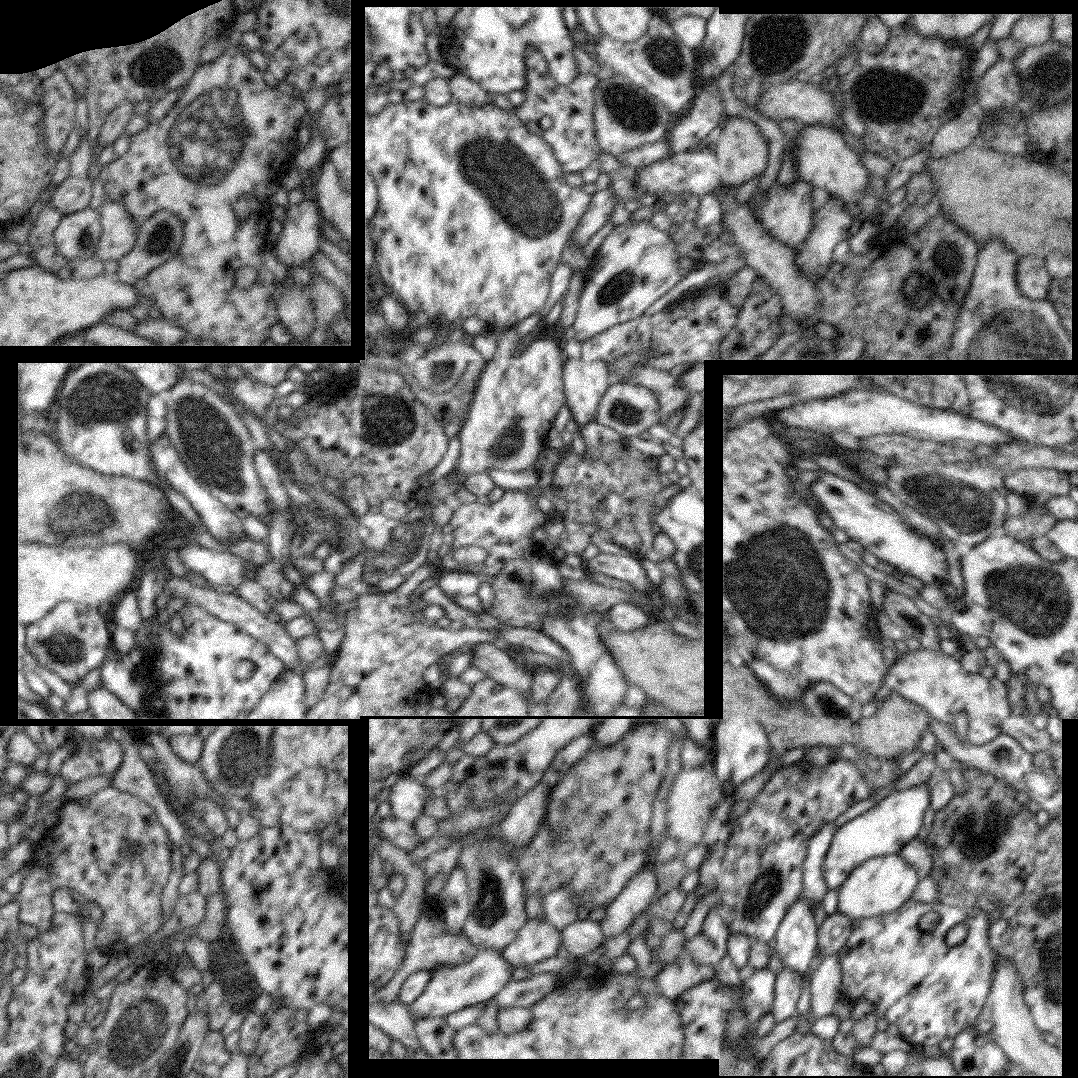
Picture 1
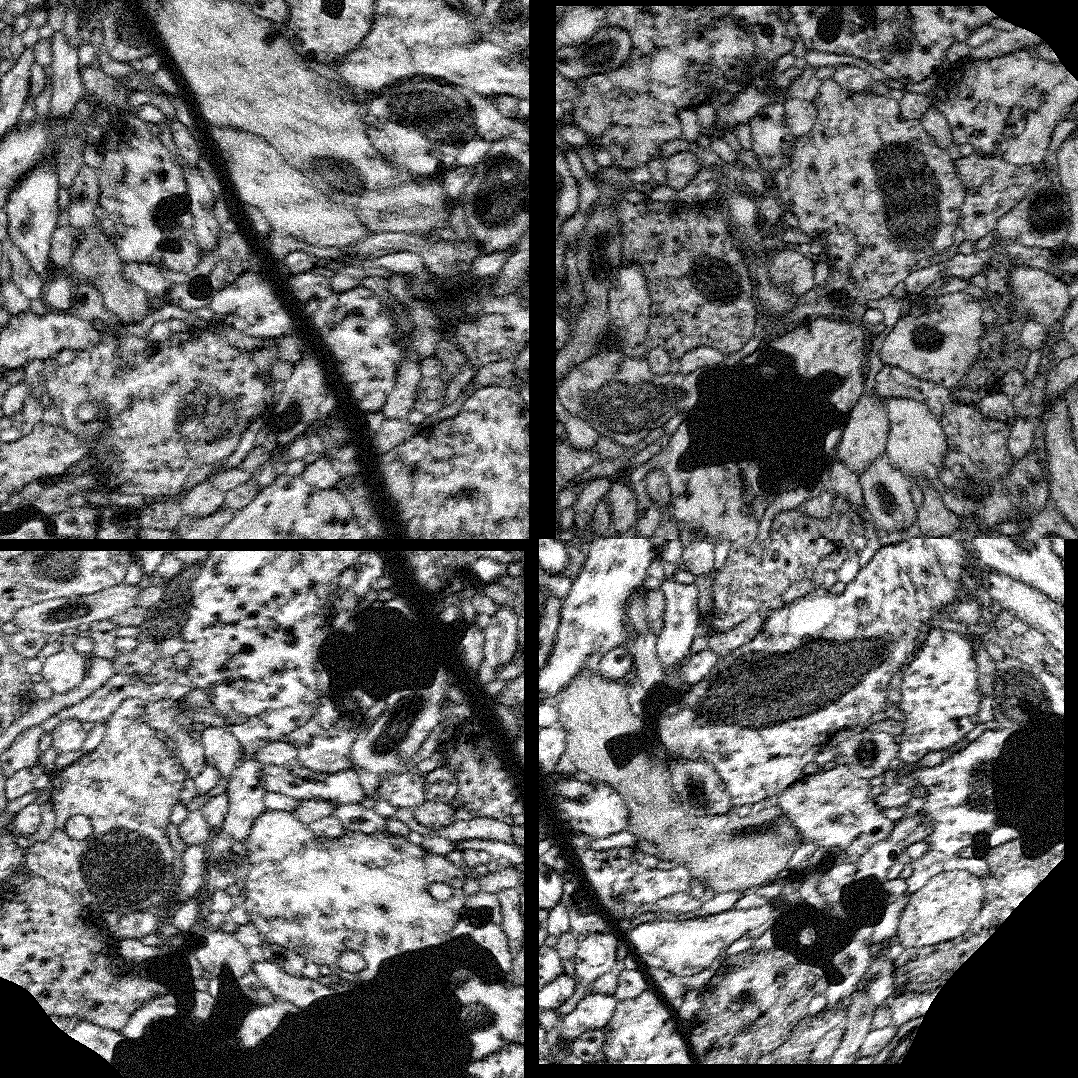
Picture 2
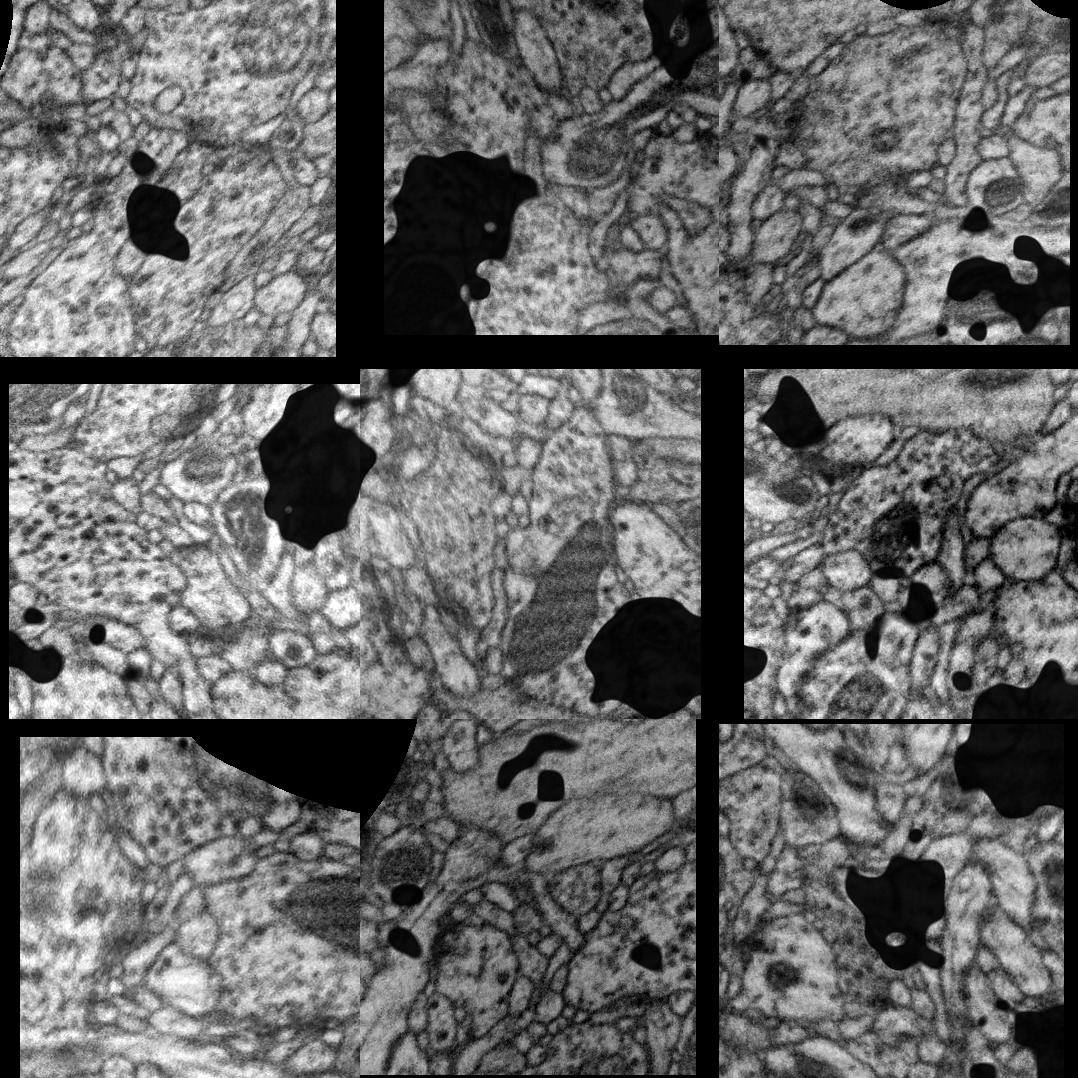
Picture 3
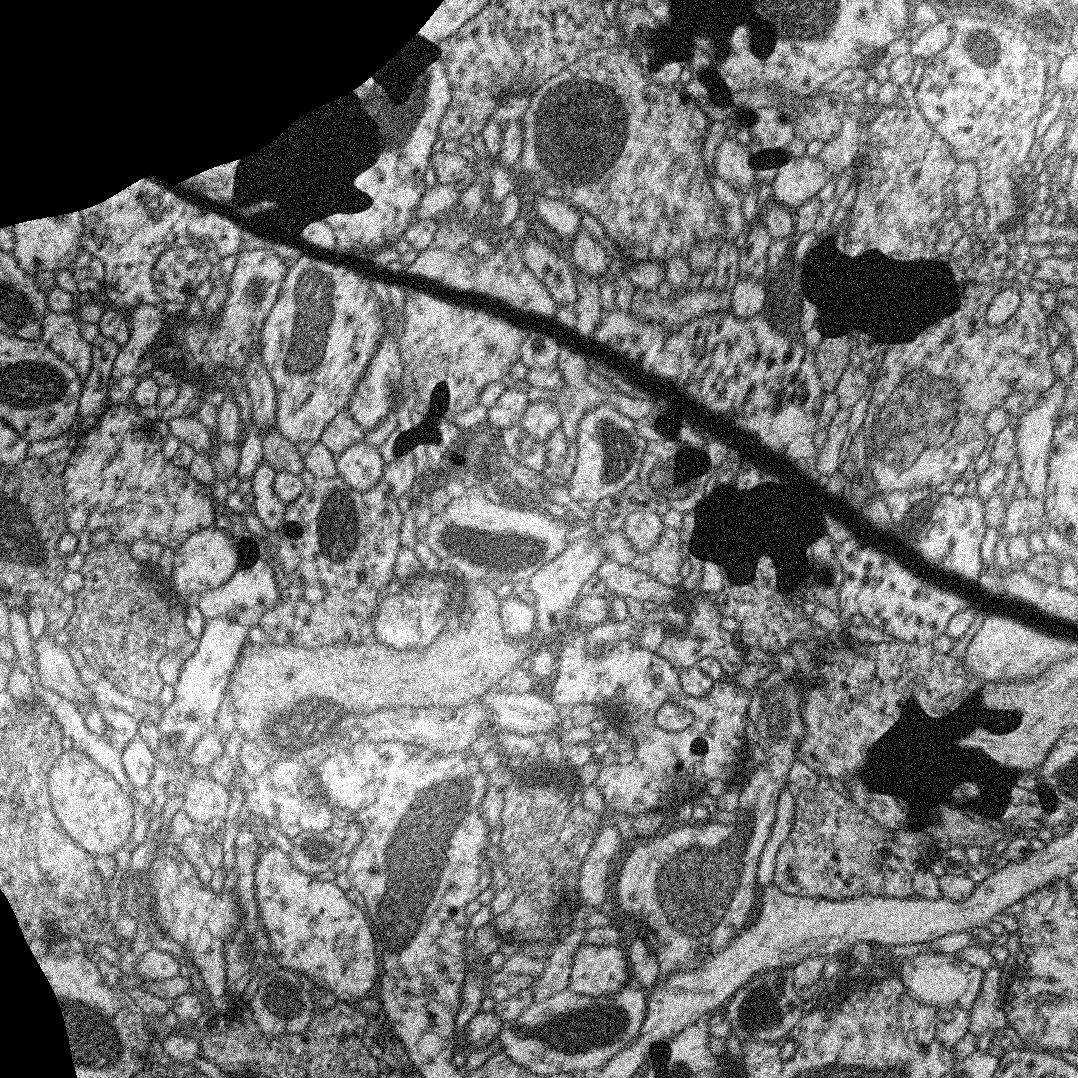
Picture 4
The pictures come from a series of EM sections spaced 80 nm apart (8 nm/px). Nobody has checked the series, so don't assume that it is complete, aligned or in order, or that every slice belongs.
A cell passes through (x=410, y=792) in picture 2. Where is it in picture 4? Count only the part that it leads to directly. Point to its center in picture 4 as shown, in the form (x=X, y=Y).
(x=541, y=418)

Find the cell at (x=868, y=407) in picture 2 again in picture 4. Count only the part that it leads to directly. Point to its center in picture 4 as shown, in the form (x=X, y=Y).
(x=601, y=971)

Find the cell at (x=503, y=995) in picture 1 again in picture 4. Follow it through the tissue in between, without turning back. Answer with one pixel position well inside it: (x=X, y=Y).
(x=540, y=349)

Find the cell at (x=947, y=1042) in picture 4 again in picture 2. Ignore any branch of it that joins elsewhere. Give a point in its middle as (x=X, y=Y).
(x=800, y=117)

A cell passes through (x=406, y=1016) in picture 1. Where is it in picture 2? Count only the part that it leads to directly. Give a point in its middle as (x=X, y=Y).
(x=224, y=753)

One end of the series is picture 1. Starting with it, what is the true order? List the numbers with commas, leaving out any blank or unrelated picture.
1, 2, 3, 4

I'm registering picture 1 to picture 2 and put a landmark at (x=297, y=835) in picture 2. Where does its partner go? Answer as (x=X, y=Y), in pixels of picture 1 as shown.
(x=495, y=1035)

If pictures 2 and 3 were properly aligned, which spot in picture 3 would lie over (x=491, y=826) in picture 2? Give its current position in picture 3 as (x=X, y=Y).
(x=748, y=547)

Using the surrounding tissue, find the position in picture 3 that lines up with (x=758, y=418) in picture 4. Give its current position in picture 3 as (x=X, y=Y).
(x=46, y=517)

